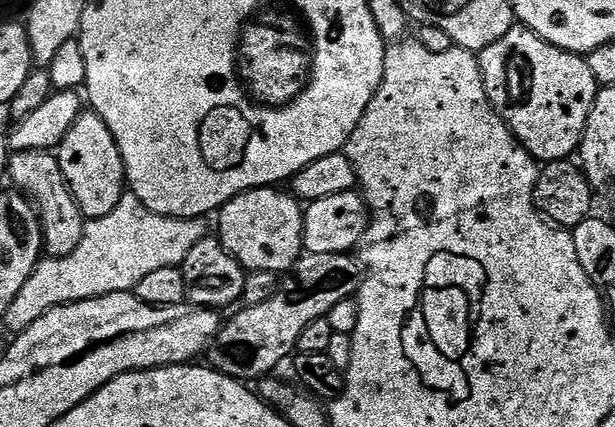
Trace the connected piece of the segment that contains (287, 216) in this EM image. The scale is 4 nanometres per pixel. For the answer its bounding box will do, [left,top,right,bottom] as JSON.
[217,187,303,274]

